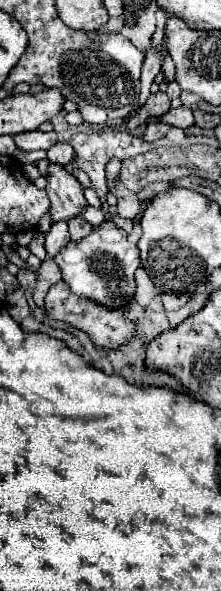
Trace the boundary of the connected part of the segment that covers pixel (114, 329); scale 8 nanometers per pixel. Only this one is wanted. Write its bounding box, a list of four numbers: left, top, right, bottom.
[46,283,136,351]

